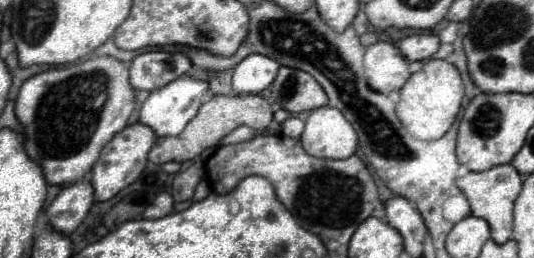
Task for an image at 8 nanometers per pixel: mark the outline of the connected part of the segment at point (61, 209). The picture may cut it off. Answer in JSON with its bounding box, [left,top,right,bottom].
[47,181,93,235]

